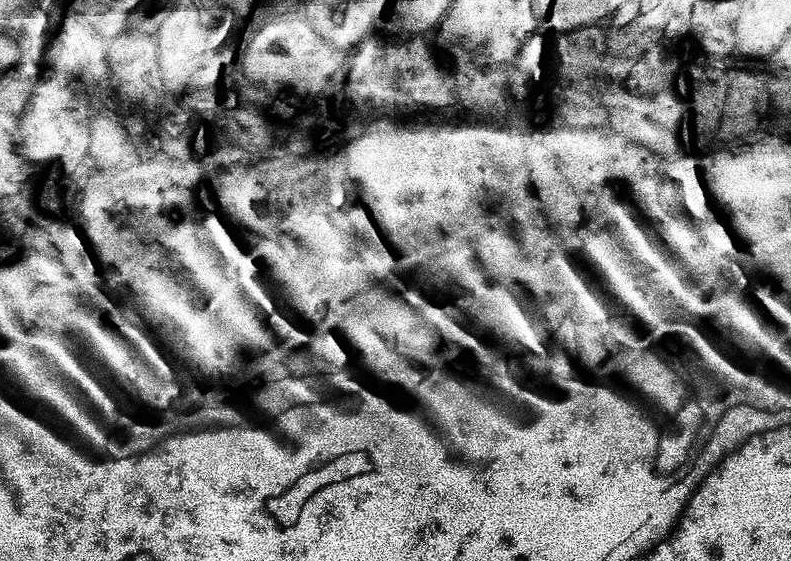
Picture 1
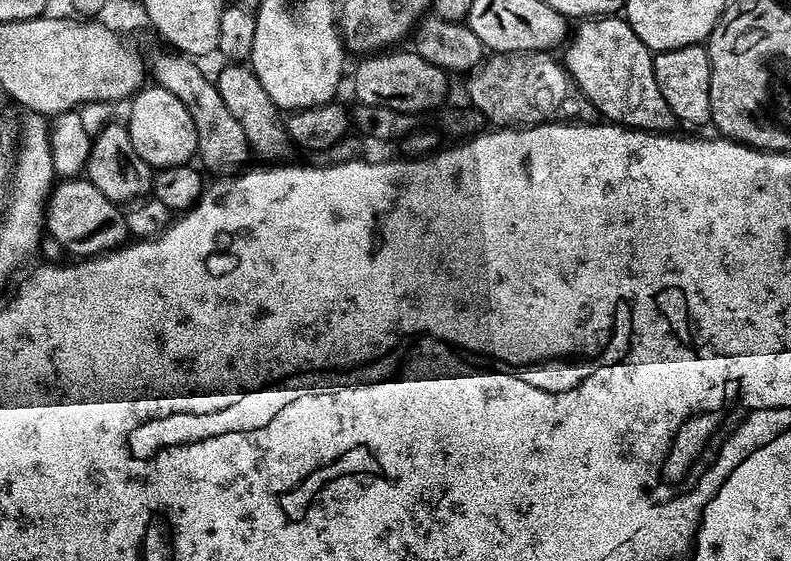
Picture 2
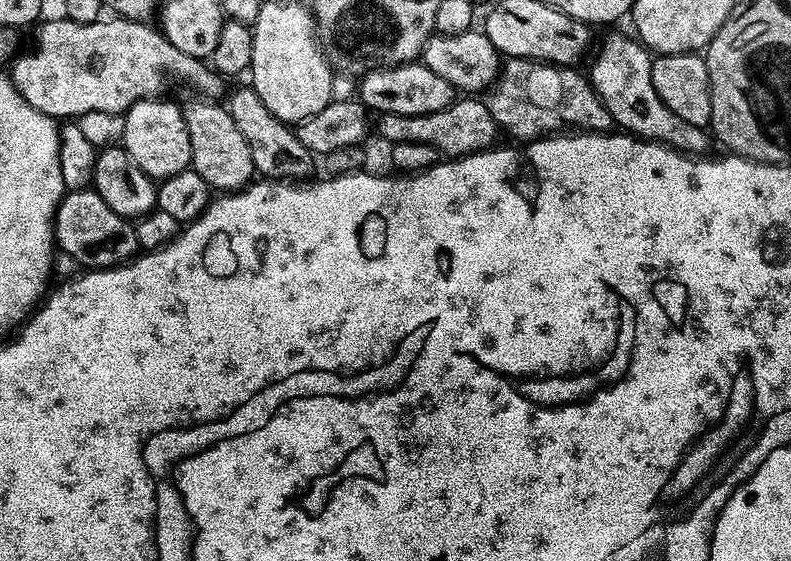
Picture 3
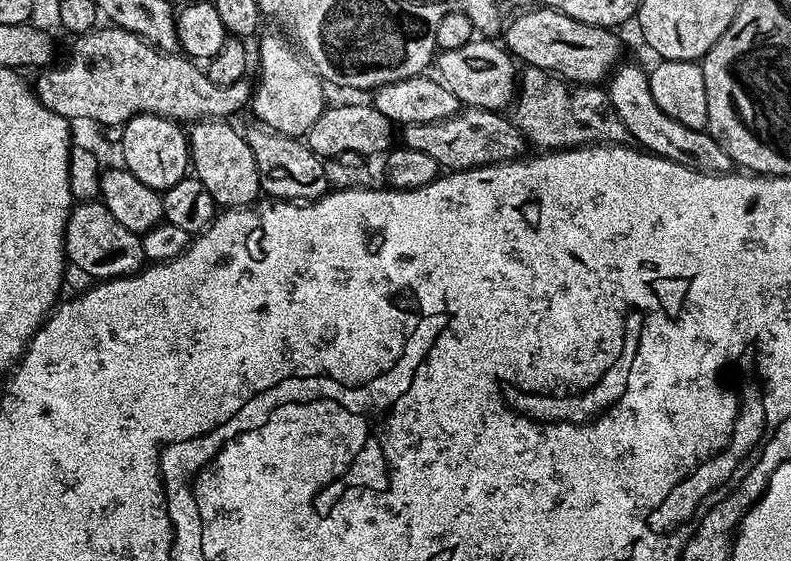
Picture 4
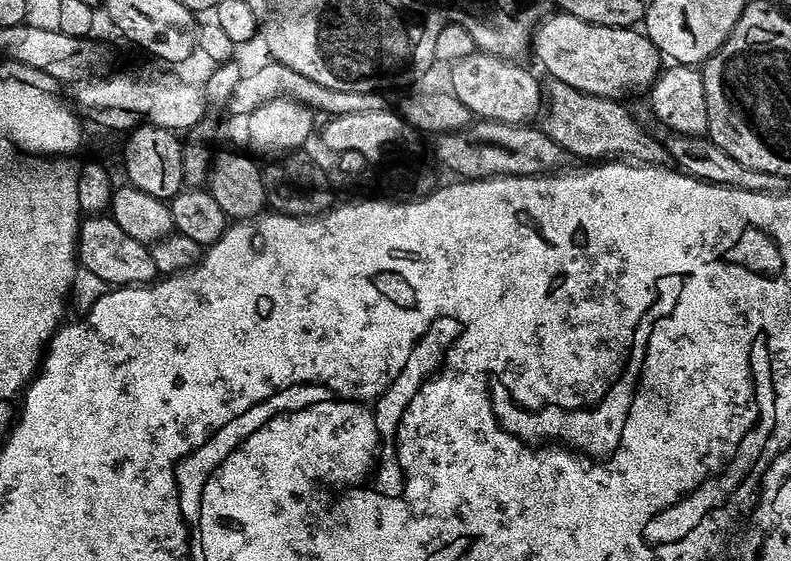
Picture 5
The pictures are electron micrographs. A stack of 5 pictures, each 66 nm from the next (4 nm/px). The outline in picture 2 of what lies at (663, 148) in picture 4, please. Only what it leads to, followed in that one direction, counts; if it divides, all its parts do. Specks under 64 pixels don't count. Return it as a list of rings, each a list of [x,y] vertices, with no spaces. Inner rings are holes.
[[[613,14],[577,24],[580,25],[577,28],[575,25],[563,49],[562,63],[597,113],[605,121],[642,132],[664,134],[675,129],[672,127],[677,127],[676,115],[666,106],[666,98],[662,98],[662,90],[658,90],[654,78],[654,53],[634,34],[627,19]]]

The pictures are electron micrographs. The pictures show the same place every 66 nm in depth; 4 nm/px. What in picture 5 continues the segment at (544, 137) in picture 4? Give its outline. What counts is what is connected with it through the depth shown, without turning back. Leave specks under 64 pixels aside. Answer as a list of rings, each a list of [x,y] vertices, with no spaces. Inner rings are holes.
[[[549,79],[547,83],[542,92],[542,115],[538,127],[554,142],[558,142],[558,146],[562,146],[569,157],[581,156],[584,162],[622,160],[658,165],[663,165],[668,160],[667,147],[644,132],[631,114],[620,105],[623,103],[619,99],[579,92],[561,80]]]

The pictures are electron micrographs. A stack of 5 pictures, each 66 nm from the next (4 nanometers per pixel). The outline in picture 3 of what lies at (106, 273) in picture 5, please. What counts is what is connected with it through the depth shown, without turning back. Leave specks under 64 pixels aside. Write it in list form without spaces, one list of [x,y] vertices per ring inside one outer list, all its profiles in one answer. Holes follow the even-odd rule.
[[[87,188],[82,191],[65,193],[56,209],[55,222],[53,224],[53,237],[57,247],[60,247],[85,269],[115,268],[119,264],[129,263],[139,251],[135,225],[120,214],[114,212],[102,196],[95,189]]]

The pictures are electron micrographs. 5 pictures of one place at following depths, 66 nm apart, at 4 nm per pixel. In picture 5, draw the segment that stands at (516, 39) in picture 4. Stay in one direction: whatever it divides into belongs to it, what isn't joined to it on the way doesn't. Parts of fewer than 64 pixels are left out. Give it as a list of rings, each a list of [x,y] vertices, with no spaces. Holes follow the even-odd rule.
[[[563,10],[557,13],[544,21],[541,19],[530,36],[530,48],[536,51],[551,79],[566,82],[566,86],[574,86],[579,92],[613,98],[651,89],[662,71],[662,57],[643,31],[632,26],[615,28],[609,24],[591,24]]]

